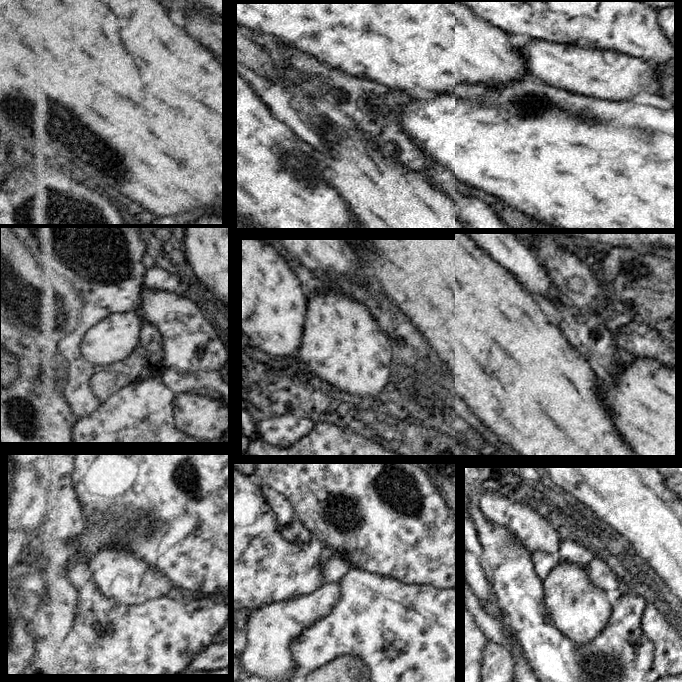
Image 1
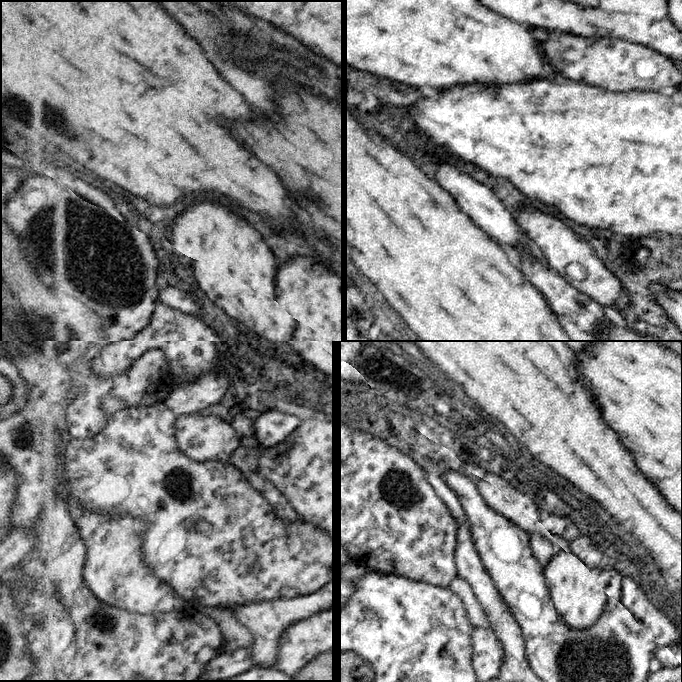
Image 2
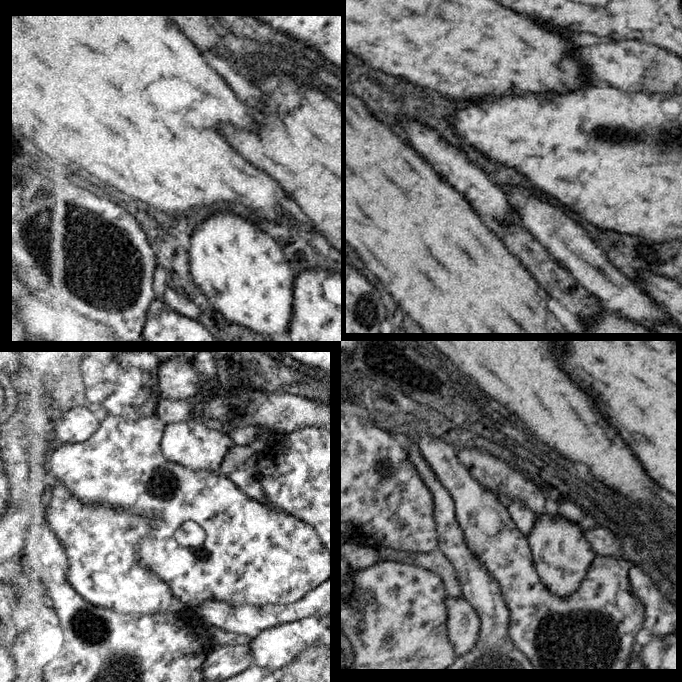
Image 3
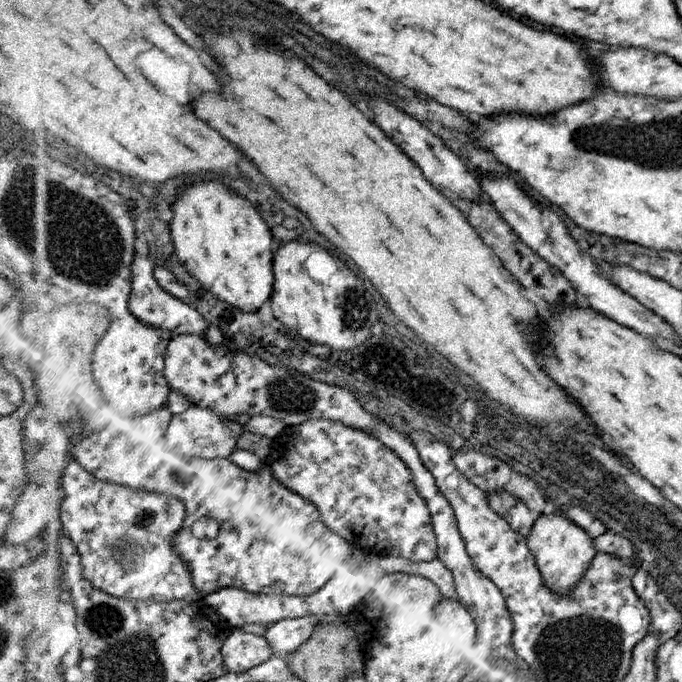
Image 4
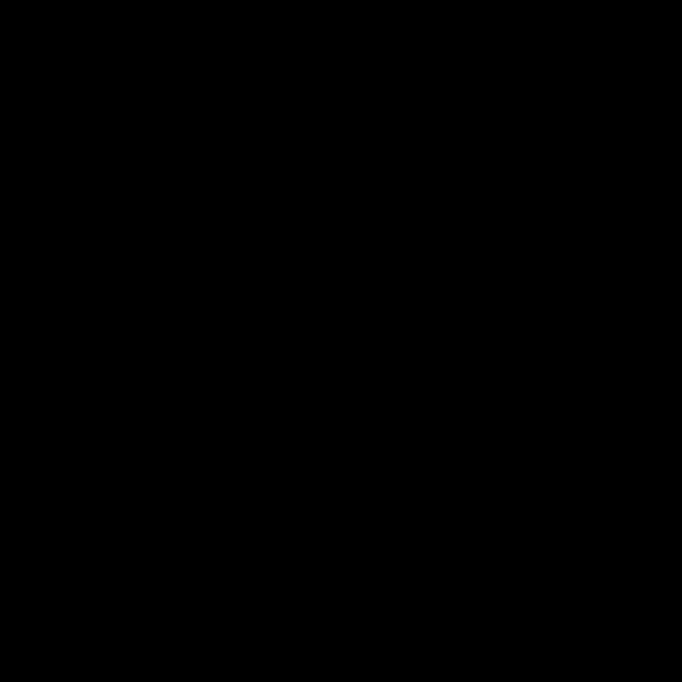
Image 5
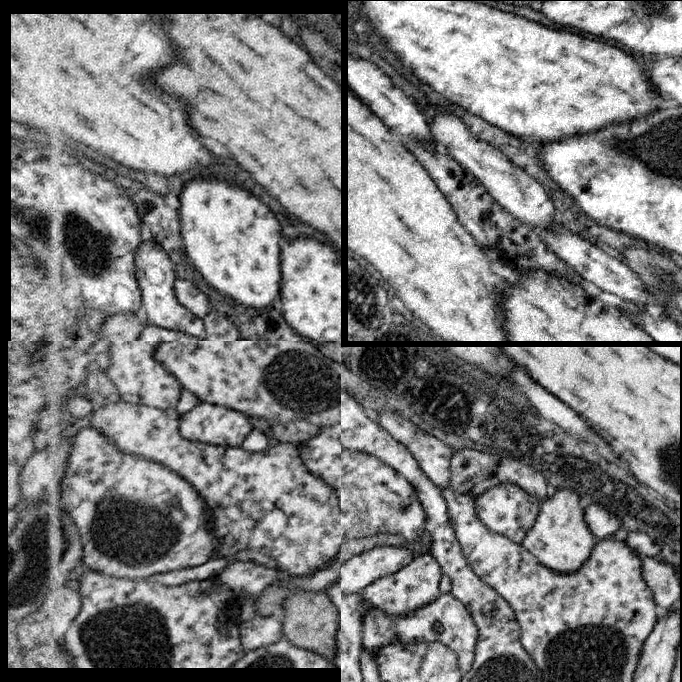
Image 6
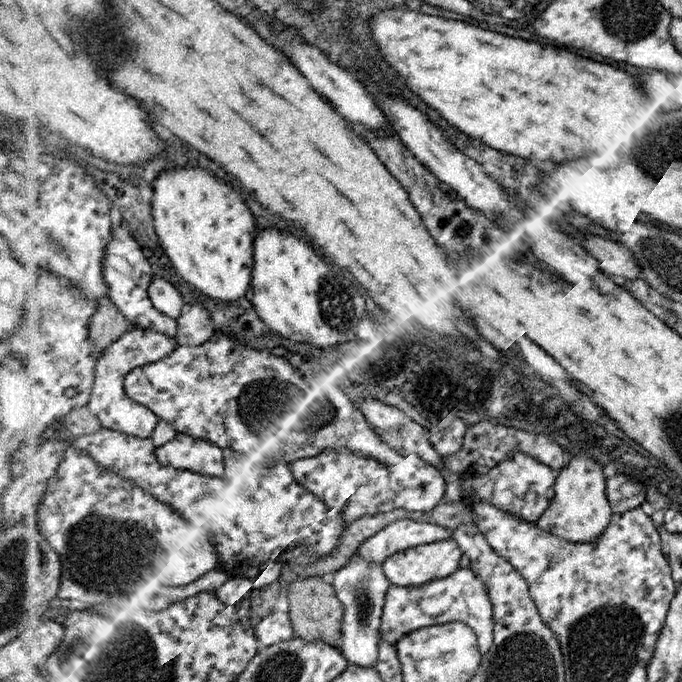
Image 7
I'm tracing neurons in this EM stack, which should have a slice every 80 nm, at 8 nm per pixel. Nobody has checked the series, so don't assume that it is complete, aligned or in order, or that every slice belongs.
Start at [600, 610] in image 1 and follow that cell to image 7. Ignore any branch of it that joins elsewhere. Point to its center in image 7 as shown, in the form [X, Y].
[580, 514]

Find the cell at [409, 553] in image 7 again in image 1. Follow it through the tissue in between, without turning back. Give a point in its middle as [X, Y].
[436, 645]

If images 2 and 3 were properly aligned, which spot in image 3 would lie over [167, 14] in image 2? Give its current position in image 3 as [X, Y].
[189, 36]

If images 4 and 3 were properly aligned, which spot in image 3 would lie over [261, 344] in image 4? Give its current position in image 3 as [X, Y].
[255, 359]

